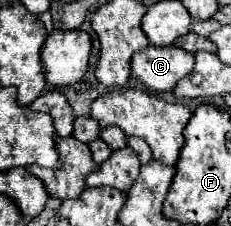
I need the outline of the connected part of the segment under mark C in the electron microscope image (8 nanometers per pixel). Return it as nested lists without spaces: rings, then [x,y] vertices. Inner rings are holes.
[[[148,46],[132,56],[132,72],[156,92],[170,92],[178,80],[192,74],[194,54],[176,46]]]

